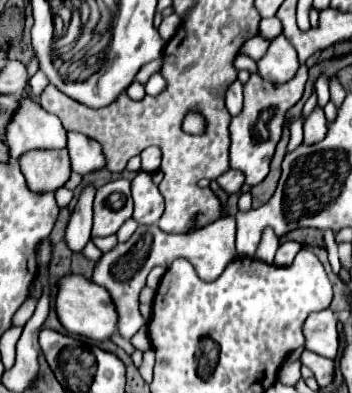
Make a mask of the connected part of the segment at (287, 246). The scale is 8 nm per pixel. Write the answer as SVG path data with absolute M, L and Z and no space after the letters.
M285 241L285 243L281 243L279 249L277 249L277 255L275 255L273 263L275 265L291 265L293 259L295 259L295 255L299 253L299 249L301 249L301 245L297 241Z

